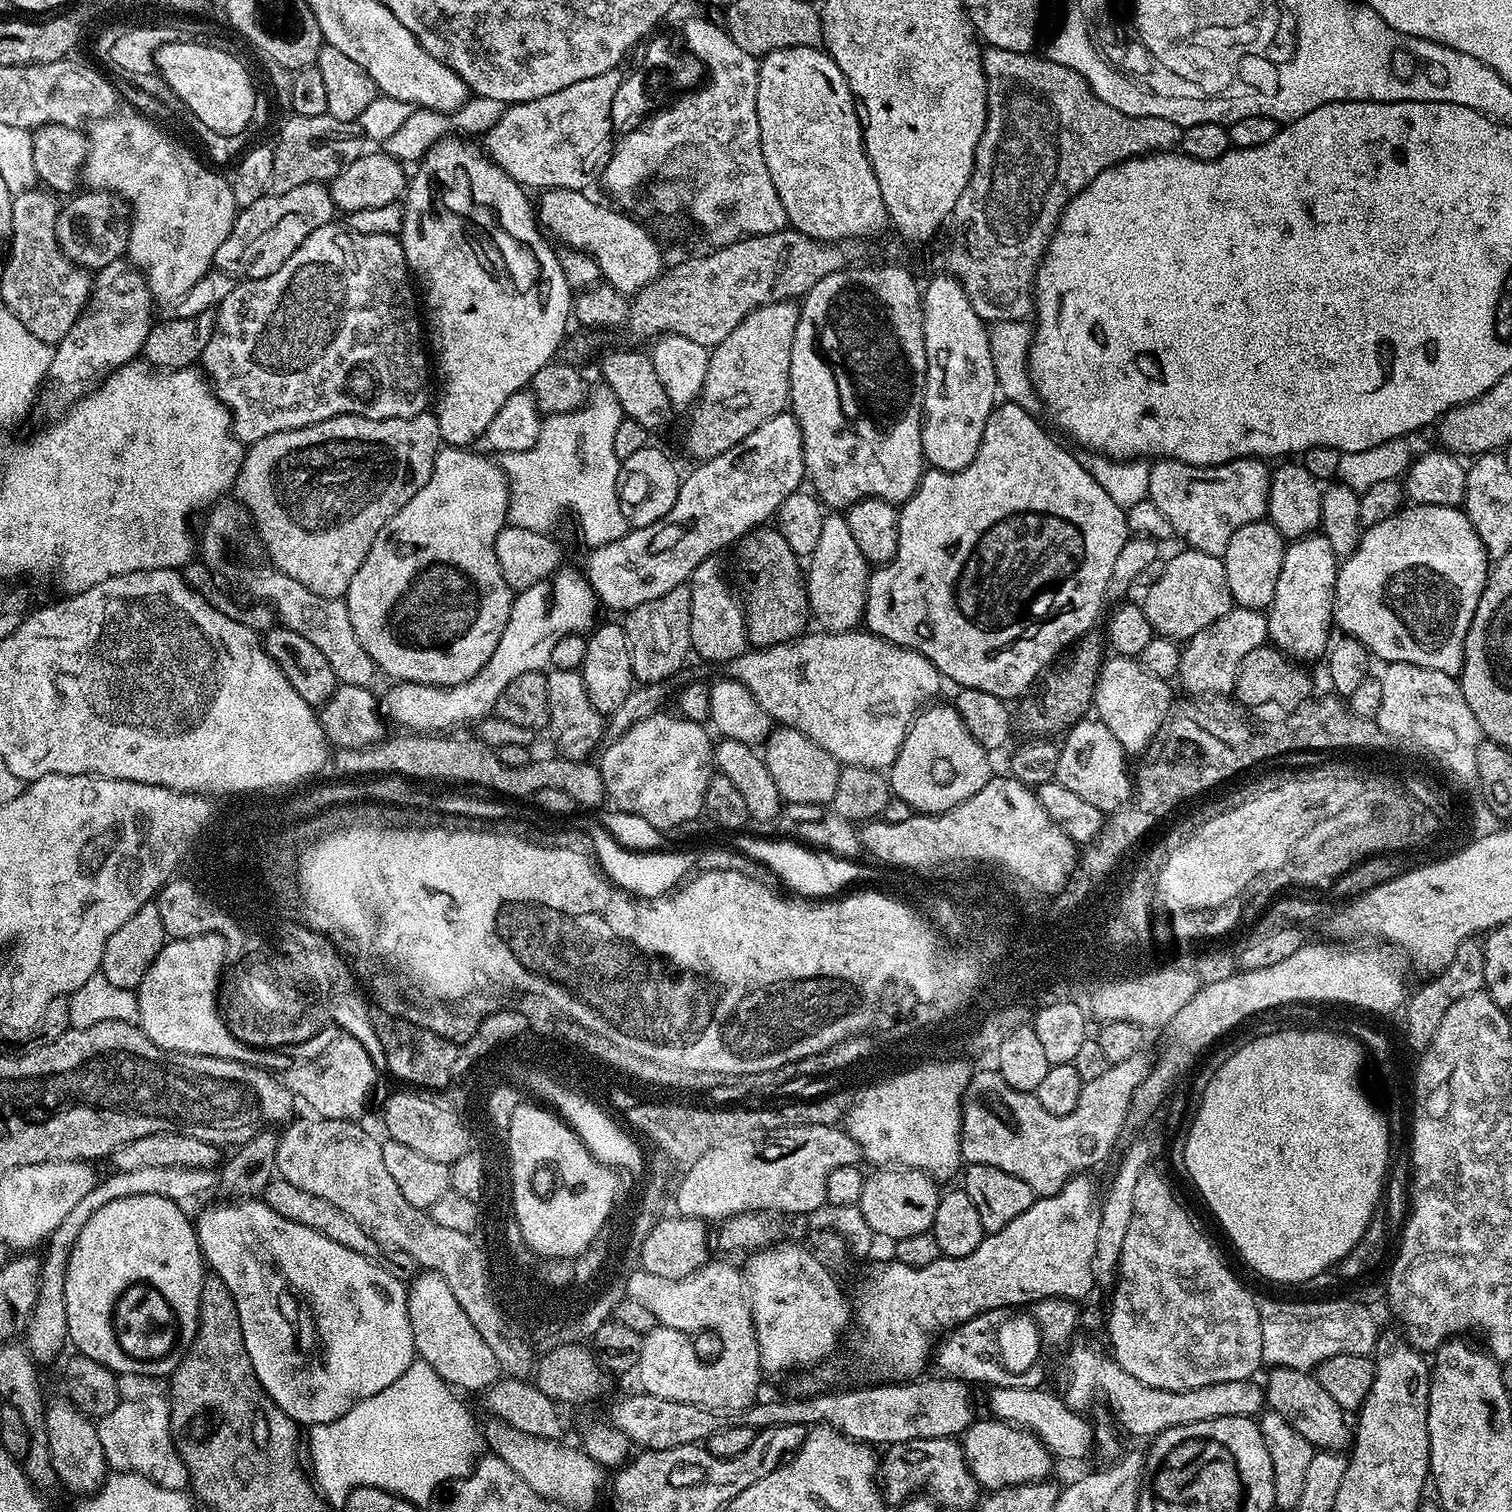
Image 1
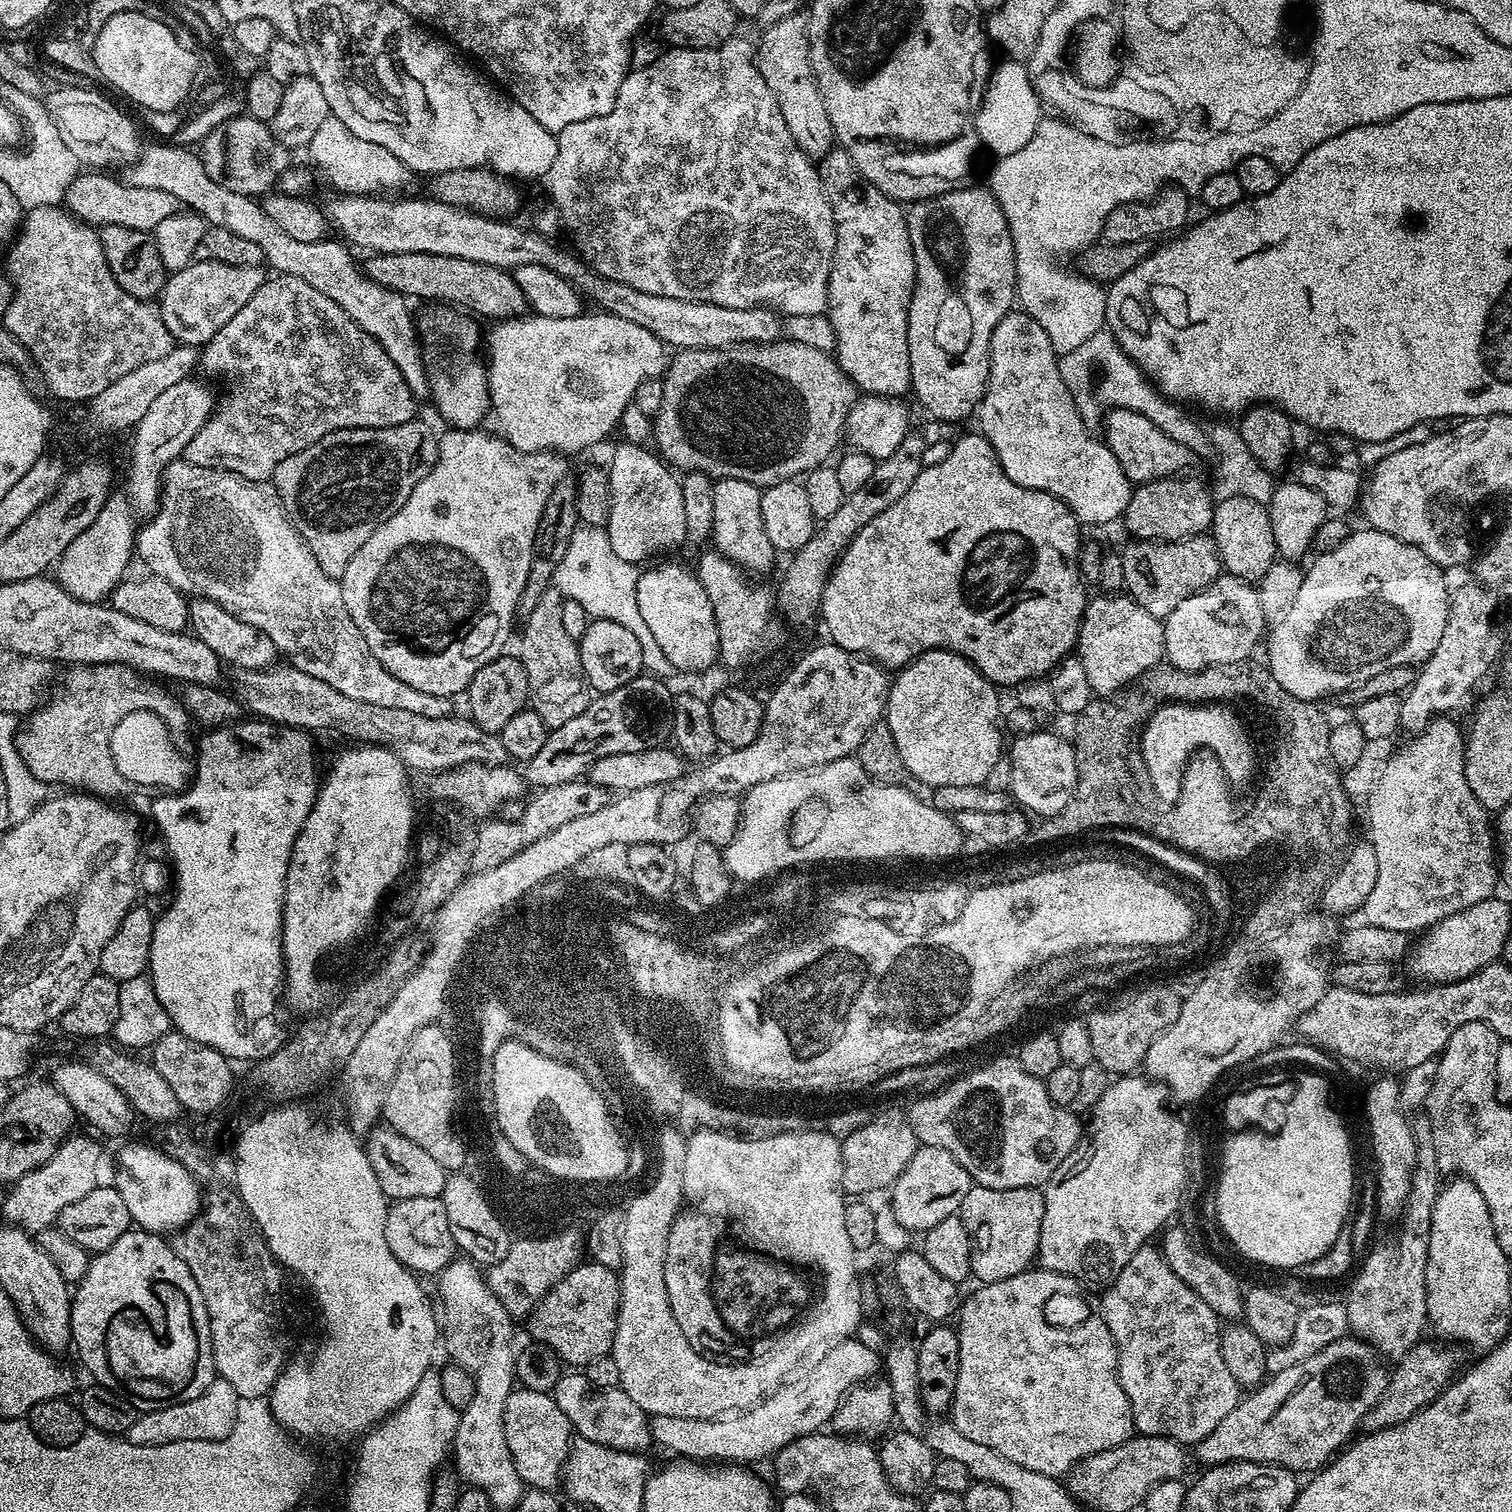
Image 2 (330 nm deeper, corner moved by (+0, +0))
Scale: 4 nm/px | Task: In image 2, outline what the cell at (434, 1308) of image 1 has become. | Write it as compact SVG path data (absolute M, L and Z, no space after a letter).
M523 1386L517 1387L506 1398L504 1433L506 1446L510 1446L510 1454L525 1485L528 1488L555 1489L574 1439L574 1431L566 1414L557 1406L554 1396Z

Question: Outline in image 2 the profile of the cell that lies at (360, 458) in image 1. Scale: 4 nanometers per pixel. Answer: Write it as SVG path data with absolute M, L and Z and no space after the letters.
M422 420L402 422L393 428L343 428L278 462L270 482L280 495L292 527L308 543L314 558L318 558L318 566L322 566L327 576L343 576L346 566L350 566L350 558L362 550L366 538L370 538L382 522L394 518L394 514L402 510L406 498L410 498L414 486L430 474L436 461L438 436Z

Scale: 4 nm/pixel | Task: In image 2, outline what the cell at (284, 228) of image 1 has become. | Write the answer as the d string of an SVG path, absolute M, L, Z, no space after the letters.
M193 259L182 270L171 273L164 281L164 291L159 293L158 307L173 341L193 346L207 344L250 298L261 288L266 272L259 264L234 266L218 260Z

